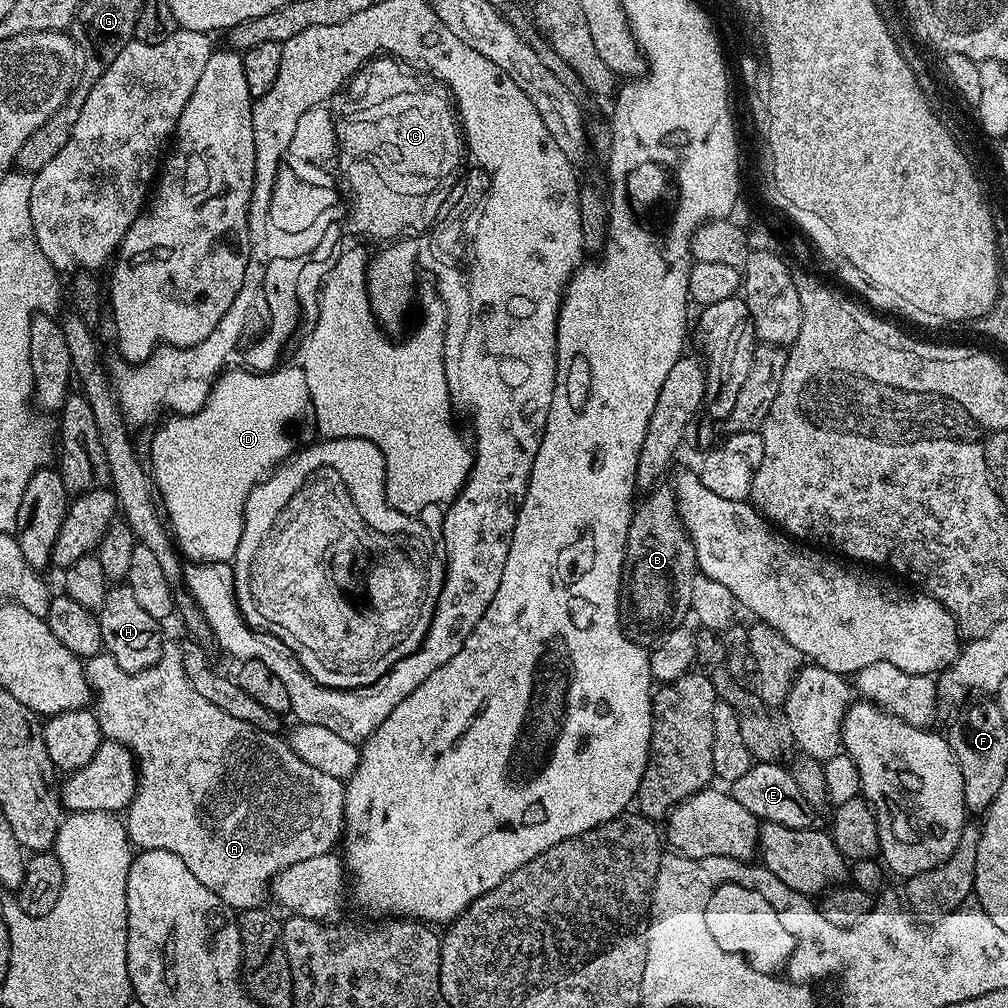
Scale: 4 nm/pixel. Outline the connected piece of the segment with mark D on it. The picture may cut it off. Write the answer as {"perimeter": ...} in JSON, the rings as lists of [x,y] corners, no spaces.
{"perimeter":[[[281,372],[275,376],[224,376],[220,388],[216,388],[212,400],[208,400],[208,408],[204,408],[200,416],[192,416],[192,420],[172,420],[164,432],[151,433],[150,472],[154,477],[154,488],[162,501],[175,543],[185,557],[188,555],[189,561],[201,564],[231,561],[242,538],[246,498],[270,469],[292,455],[294,436],[290,422],[298,418],[304,400],[304,376],[300,372]]]}

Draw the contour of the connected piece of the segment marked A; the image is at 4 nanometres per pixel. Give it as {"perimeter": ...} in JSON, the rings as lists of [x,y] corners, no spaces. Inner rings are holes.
{"perimeter":[[[165,643],[160,650],[160,657],[154,666],[141,672],[127,672],[114,662],[114,658],[107,654],[97,654],[87,661],[86,671],[88,682],[94,693],[94,711],[96,721],[100,727],[100,735],[105,740],[116,740],[120,744],[127,744],[138,769],[138,783],[132,799],[127,801],[128,820],[126,831],[128,839],[137,849],[170,850],[170,854],[178,854],[182,862],[186,862],[186,870],[206,886],[206,890],[214,890],[218,898],[227,904],[229,909],[243,910],[245,908],[259,908],[265,903],[270,892],[270,885],[282,870],[294,866],[294,862],[306,862],[306,858],[318,858],[322,854],[332,852],[337,847],[344,829],[344,789],[345,781],[330,778],[330,774],[322,774],[322,770],[314,770],[314,766],[302,762],[298,754],[294,754],[285,739],[275,732],[263,732],[250,722],[242,722],[242,718],[233,718],[226,714],[226,710],[218,710],[190,686],[190,678],[186,678],[186,670],[182,666],[181,645]]]}

